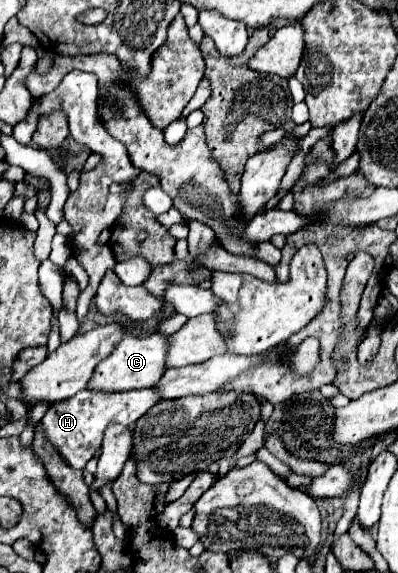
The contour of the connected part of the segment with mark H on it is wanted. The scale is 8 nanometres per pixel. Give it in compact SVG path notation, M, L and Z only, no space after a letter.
M140 388L140 390L128 390L128 392L80 390L70 400L52 404L42 418L42 424L46 428L48 440L52 440L52 444L60 450L64 460L74 468L84 468L84 464L100 448L104 428L108 426L110 420L130 426L160 400L162 400L162 396L158 394L158 388Z

